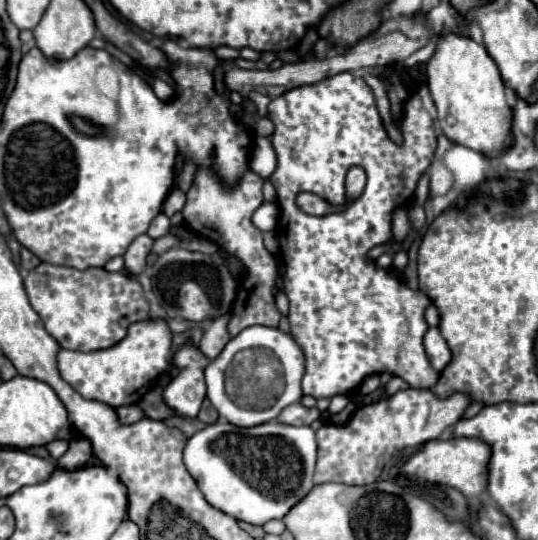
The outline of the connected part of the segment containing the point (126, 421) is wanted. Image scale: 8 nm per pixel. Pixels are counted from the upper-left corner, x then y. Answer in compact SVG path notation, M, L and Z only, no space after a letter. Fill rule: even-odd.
M124 405L124 407L118 407L116 409L116 415L118 415L118 421L122 425L130 425L130 423L136 423L144 417L142 409L138 405Z

